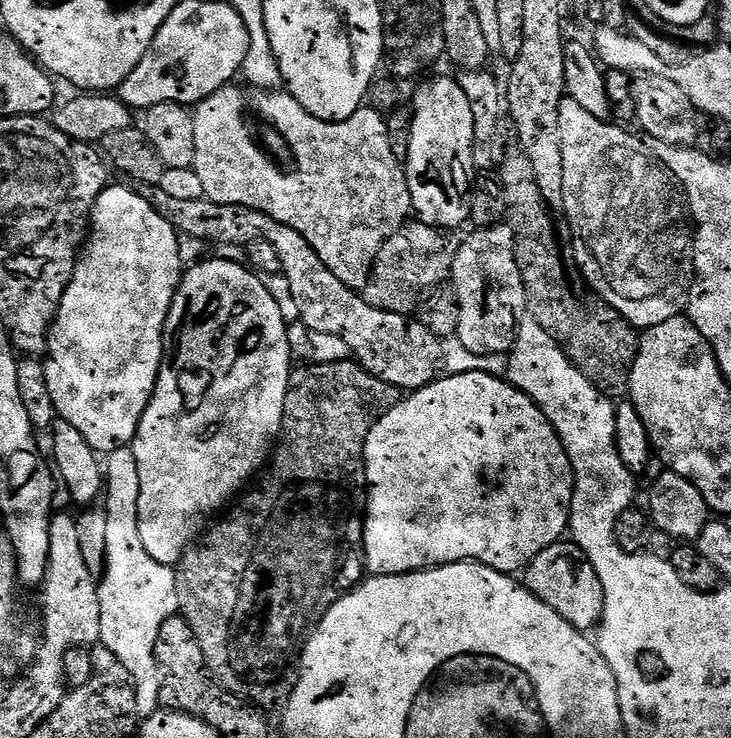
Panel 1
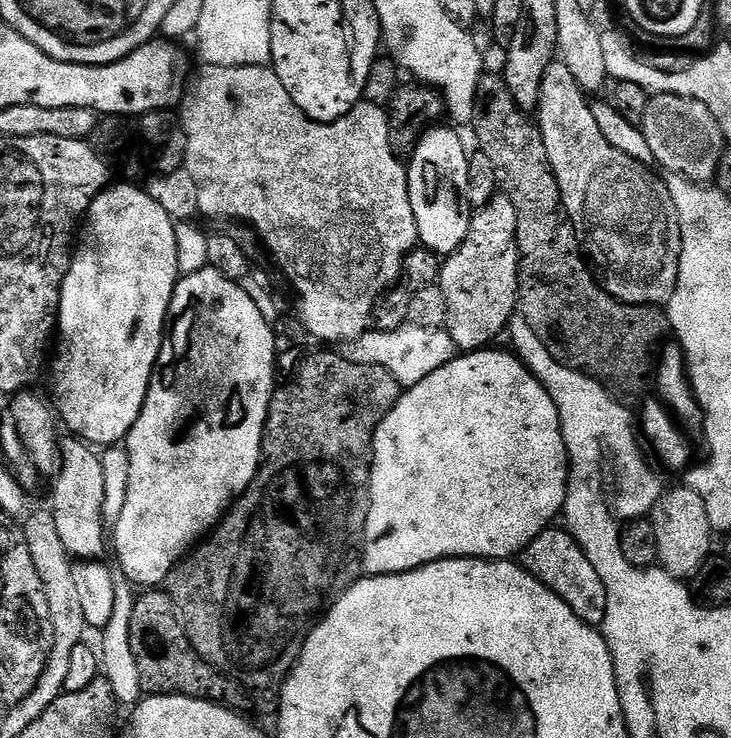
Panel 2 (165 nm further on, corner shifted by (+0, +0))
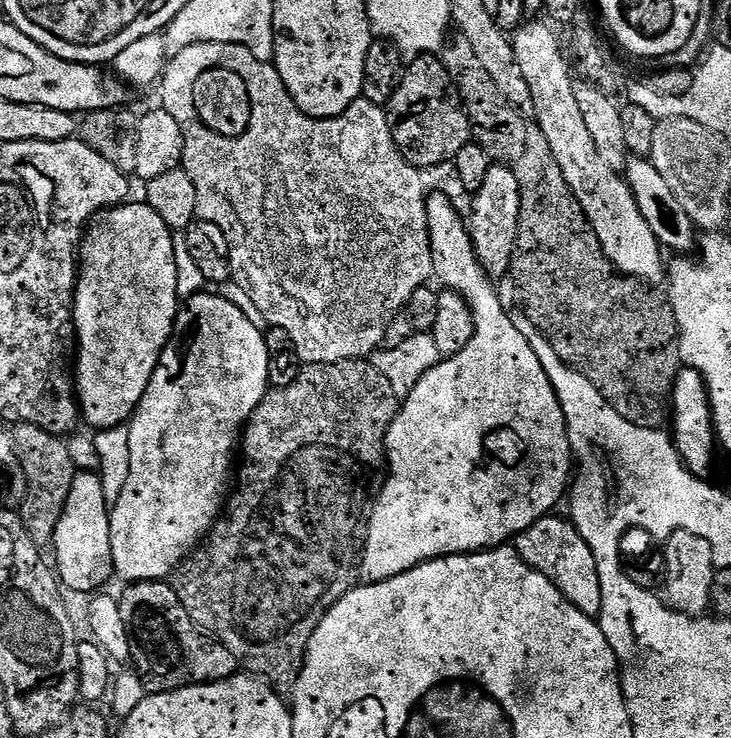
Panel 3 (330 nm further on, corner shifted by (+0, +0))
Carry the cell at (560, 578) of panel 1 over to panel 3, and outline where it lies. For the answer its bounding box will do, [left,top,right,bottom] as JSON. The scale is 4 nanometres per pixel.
[514,514,602,618]

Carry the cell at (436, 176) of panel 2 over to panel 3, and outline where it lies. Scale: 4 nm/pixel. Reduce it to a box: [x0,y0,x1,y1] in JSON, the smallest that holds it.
[360,193,574,584]

